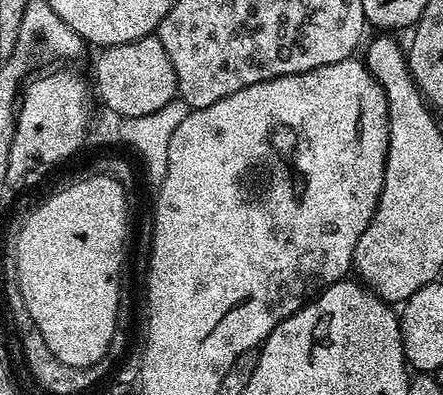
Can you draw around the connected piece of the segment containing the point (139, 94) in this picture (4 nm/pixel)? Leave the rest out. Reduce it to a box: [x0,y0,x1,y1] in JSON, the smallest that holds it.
[93,36,177,118]

